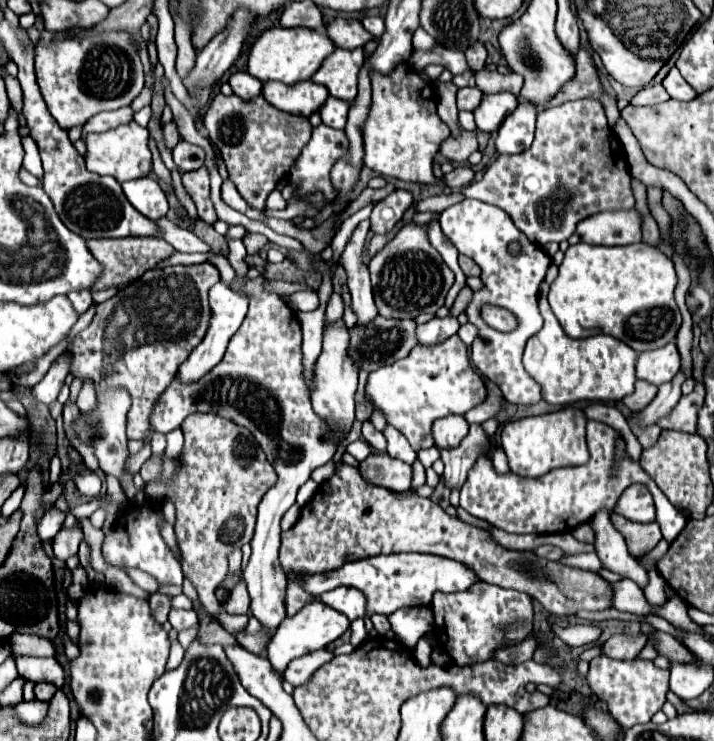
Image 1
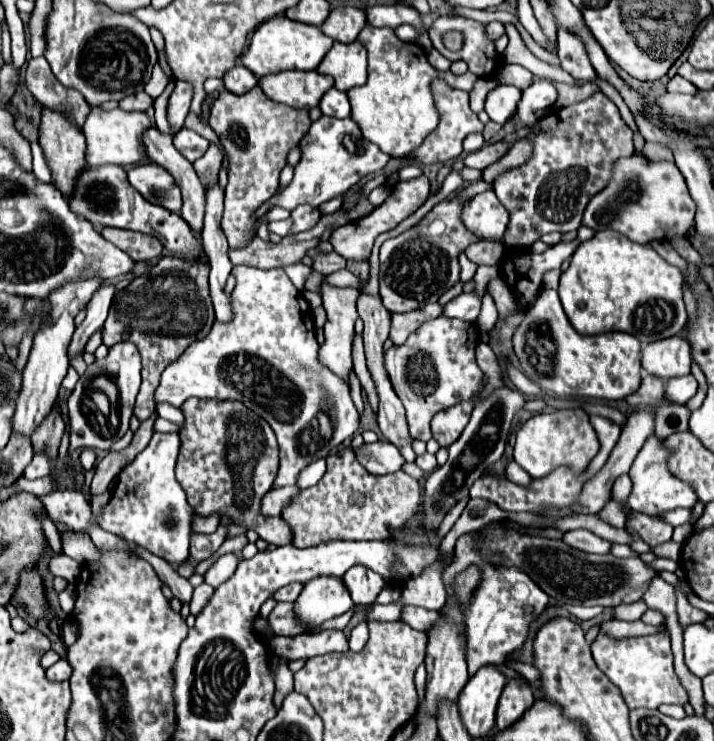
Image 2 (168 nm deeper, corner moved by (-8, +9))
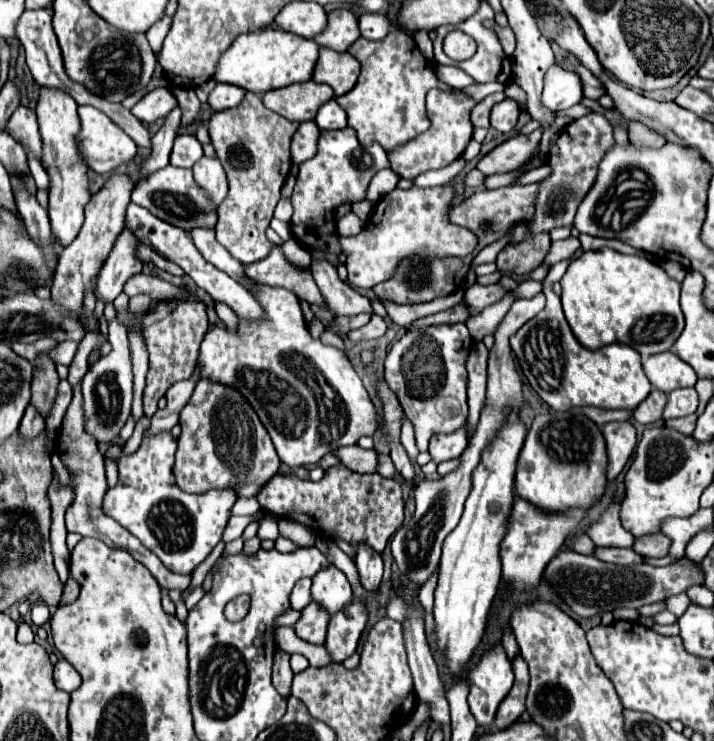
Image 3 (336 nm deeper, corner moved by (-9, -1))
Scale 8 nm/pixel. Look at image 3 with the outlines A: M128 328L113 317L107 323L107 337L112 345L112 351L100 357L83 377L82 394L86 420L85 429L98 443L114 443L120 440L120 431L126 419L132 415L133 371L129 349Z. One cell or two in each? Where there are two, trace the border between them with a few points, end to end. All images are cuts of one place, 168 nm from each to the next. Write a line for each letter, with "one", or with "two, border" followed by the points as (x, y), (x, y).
A: one

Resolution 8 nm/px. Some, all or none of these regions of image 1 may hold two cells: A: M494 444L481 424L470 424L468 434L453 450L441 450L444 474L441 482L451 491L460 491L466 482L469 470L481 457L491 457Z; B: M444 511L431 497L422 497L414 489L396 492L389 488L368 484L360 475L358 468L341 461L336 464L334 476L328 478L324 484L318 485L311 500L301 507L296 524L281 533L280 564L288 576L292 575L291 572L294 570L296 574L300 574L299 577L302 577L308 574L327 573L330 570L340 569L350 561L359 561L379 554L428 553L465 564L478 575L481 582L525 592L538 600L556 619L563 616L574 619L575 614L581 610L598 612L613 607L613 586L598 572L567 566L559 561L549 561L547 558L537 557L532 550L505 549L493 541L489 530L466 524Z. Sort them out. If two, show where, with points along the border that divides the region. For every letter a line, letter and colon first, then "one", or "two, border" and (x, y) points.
A: one
B: one

